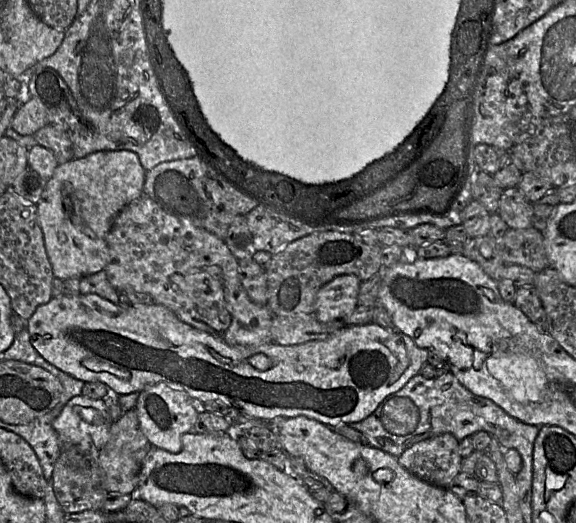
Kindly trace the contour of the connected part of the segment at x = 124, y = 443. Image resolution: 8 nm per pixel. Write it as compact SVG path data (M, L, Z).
M136 410L124 412L113 422L109 438L99 453L99 464L104 473L105 489L108 493L133 494L138 485L138 473L141 464L153 447L142 432Z

